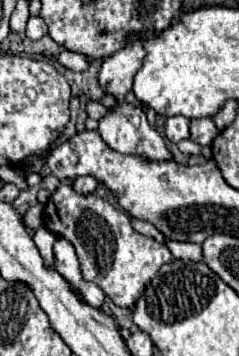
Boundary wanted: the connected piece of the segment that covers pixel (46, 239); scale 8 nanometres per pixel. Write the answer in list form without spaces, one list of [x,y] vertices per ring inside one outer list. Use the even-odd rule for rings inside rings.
[[[38,229],[34,233],[34,243],[38,247],[38,251],[42,253],[42,259],[46,261],[46,265],[50,265],[50,269],[54,269],[54,253],[52,253],[52,243],[54,243],[54,235],[48,229]]]

